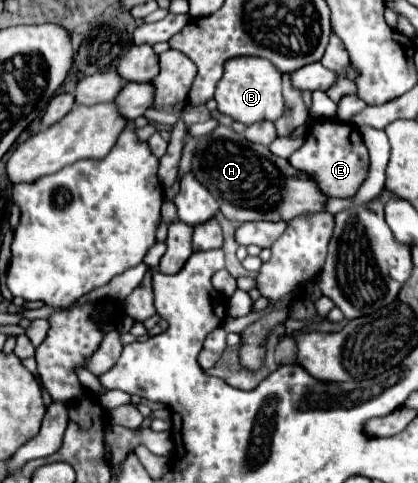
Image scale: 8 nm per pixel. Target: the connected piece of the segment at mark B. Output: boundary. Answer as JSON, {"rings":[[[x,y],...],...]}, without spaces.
{"rings":[[[234,57],[226,61],[224,75],[218,81],[214,99],[218,103],[218,111],[222,115],[232,117],[244,125],[252,125],[256,121],[272,121],[276,123],[284,113],[284,97],[282,97],[282,73],[268,61],[258,57]]]}

